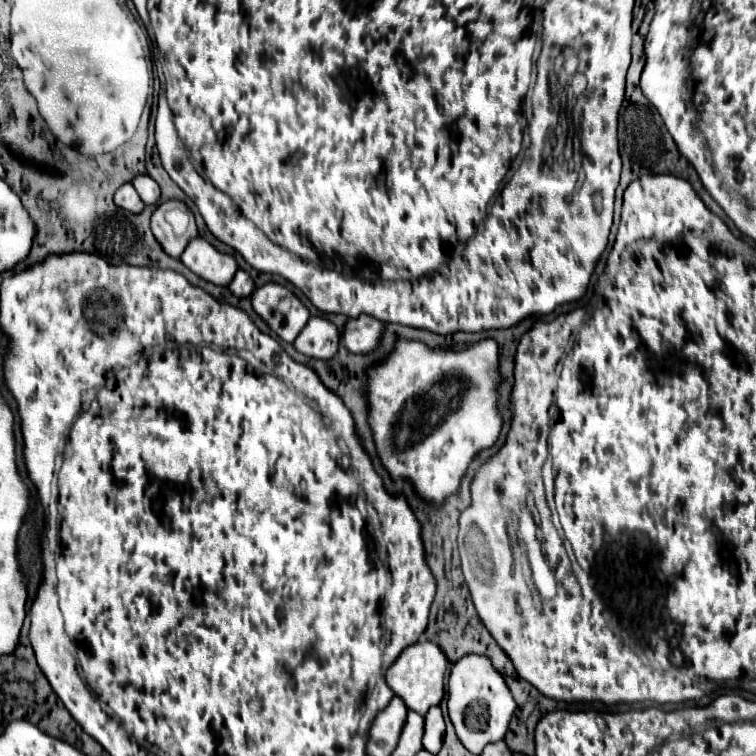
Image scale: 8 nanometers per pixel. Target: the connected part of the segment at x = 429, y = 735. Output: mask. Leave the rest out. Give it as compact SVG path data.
M436 706L426 714L426 732L424 732L424 748L432 754L440 752L442 748L442 738L446 732L446 724L444 724L444 716L442 716L442 708Z

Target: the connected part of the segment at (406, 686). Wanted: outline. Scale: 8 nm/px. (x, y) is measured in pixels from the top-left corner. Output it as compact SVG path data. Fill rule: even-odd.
M424 638L416 644L412 644L412 646L408 646L398 656L398 660L386 672L386 682L394 690L394 694L404 700L404 704L410 710L424 716L432 706L442 702L442 698L444 698L444 680L446 680L448 674L450 674L450 662L444 656L444 650L438 644L432 644L430 640Z

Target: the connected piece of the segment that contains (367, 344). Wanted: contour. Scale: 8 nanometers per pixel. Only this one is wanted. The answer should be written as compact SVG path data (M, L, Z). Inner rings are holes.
M360 314L358 318L350 318L346 330L342 334L342 344L356 354L370 354L380 348L384 324L370 314Z

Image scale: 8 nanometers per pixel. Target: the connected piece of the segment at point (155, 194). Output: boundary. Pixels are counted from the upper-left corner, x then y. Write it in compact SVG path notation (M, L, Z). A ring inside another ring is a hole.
M148 174L134 176L132 184L134 184L138 196L144 200L144 204L156 204L160 200L160 186Z

